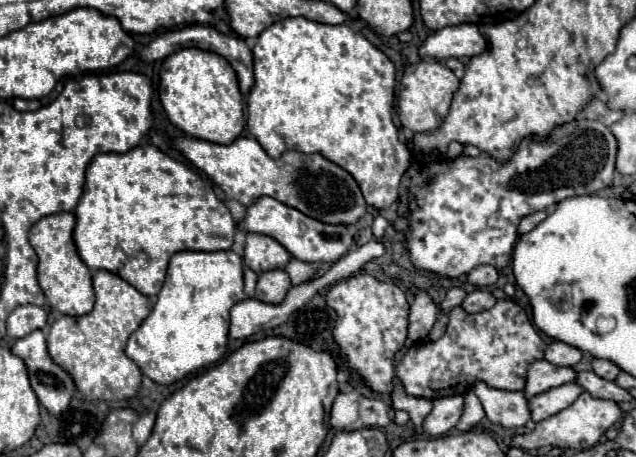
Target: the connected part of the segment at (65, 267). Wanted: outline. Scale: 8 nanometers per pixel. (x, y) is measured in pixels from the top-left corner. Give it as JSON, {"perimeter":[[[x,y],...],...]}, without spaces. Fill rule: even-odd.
{"perimeter":[[[69,212],[45,216],[31,226],[29,242],[39,256],[37,280],[51,308],[67,316],[83,316],[93,310],[95,294],[91,286],[91,270],[83,264],[73,244],[73,226],[75,226],[75,216]]]}

